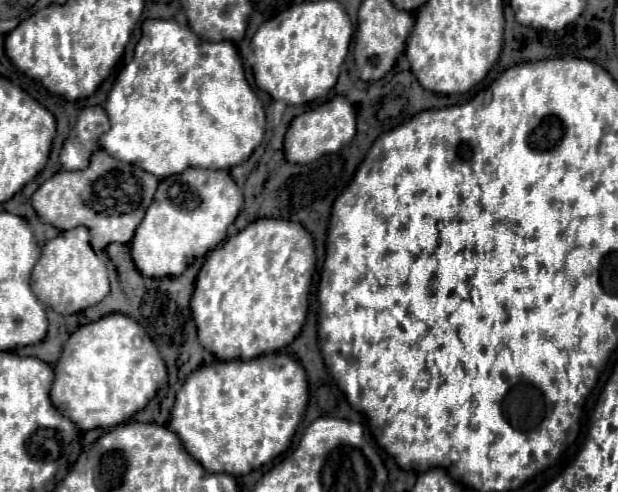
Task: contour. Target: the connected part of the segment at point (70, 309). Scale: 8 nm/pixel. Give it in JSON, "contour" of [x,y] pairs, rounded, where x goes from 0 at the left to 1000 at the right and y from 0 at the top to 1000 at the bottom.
{"contour":[[[125,459],[118,467],[99,472],[92,484],[79,488],[70,500],[66,524],[60,528],[50,557],[50,589],[57,602],[92,638],[121,638],[144,622],[163,614],[178,593],[176,559],[184,557],[175,545],[184,545],[172,504],[157,514],[144,500],[144,467]]]}

